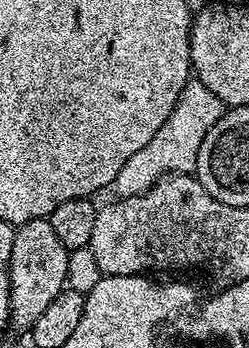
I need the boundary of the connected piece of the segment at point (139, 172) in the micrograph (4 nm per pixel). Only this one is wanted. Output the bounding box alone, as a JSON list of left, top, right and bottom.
[113,78,225,199]

